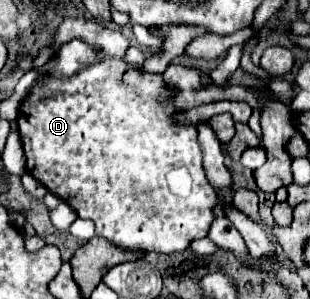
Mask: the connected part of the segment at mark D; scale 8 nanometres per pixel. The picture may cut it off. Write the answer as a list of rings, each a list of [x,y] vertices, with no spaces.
[[[64,18],[60,22],[60,26],[54,32],[52,38],[52,50],[58,52],[60,46],[68,44],[70,40],[82,40],[88,46],[100,48],[102,58],[86,68],[82,68],[80,72],[68,76],[68,78],[54,78],[50,74],[44,74],[40,84],[36,84],[28,96],[22,100],[20,104],[20,116],[18,116],[18,132],[20,132],[20,140],[22,140],[22,148],[26,154],[26,170],[40,180],[50,192],[54,192],[58,198],[62,198],[66,204],[70,204],[76,214],[80,218],[88,218],[94,220],[96,224],[96,236],[104,236],[106,240],[112,240],[116,246],[120,248],[140,248],[146,252],[160,252],[160,254],[172,254],[172,252],[182,252],[190,246],[192,240],[196,238],[206,238],[214,216],[214,206],[218,206],[218,196],[216,192],[212,192],[212,188],[208,188],[208,180],[204,180],[204,168],[200,168],[200,144],[196,144],[196,126],[182,126],[174,120],[174,114],[178,114],[180,110],[174,108],[172,102],[162,102],[160,98],[170,98],[172,92],[168,92],[168,84],[164,82],[162,74],[146,74],[140,68],[128,64],[124,60],[126,50],[130,48],[130,40],[120,32],[120,30],[112,30],[102,26],[96,20],[88,20],[88,18]]]

